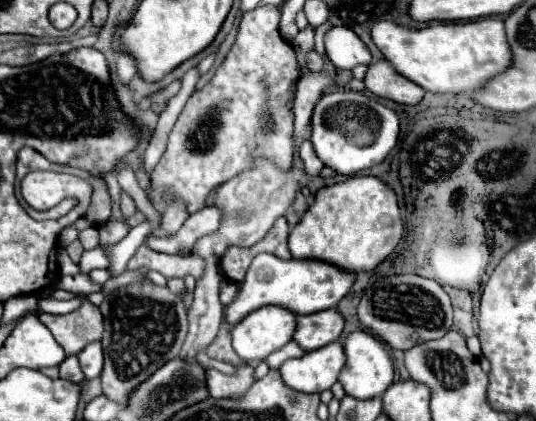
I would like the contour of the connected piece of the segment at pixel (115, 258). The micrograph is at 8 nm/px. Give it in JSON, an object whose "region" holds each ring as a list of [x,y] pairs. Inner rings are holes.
{"region":[[[144,221],[138,227],[132,227],[130,233],[122,241],[104,247],[108,261],[110,261],[110,265],[108,265],[110,275],[122,275],[126,271],[126,263],[130,261],[130,257],[136,253],[136,249],[144,243],[144,239],[150,233],[152,233],[152,227],[150,227],[150,223]]]}

